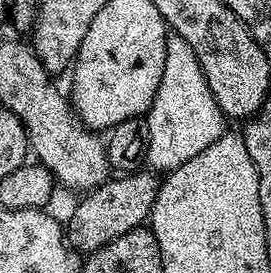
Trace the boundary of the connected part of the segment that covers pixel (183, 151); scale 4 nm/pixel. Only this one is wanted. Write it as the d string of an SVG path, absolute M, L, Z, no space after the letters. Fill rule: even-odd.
M169 36L162 83L158 83L154 103L148 108L146 118L150 131L146 165L160 175L167 175L173 169L182 167L182 163L194 159L194 155L202 155L210 143L226 132L224 112L212 94L210 83L206 81L206 75L198 63L198 55L194 55L194 47L190 47L186 39Z

